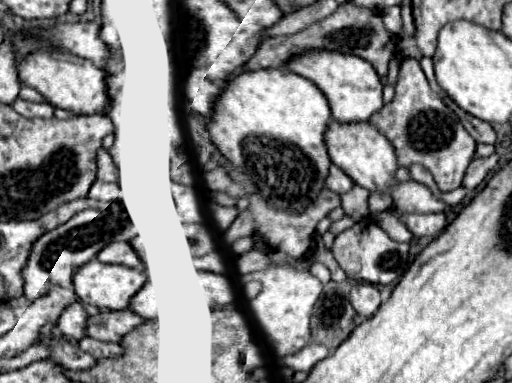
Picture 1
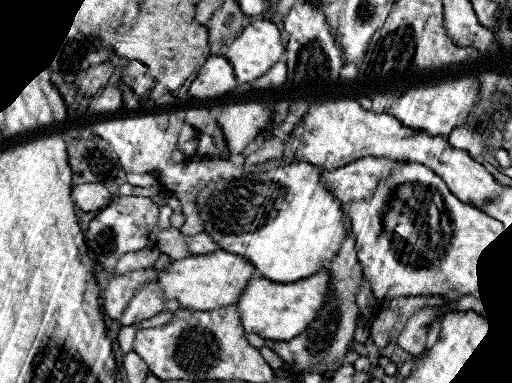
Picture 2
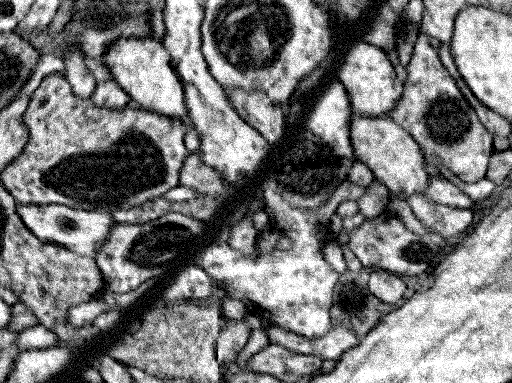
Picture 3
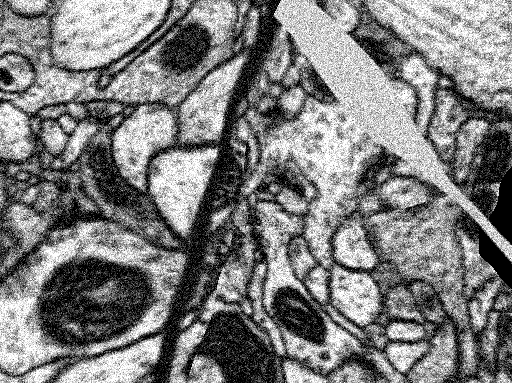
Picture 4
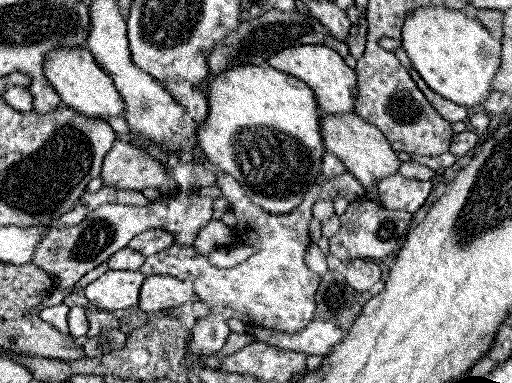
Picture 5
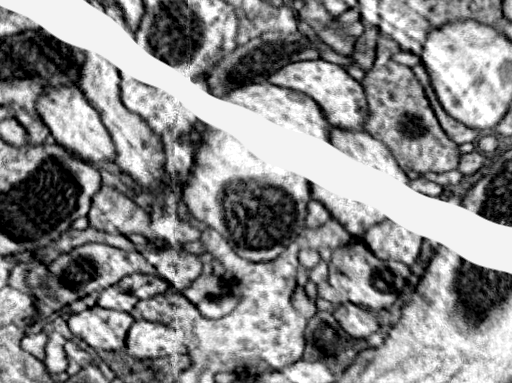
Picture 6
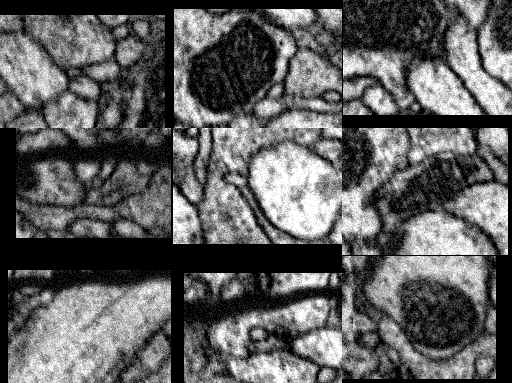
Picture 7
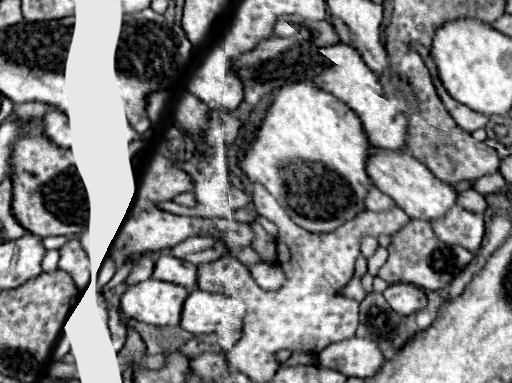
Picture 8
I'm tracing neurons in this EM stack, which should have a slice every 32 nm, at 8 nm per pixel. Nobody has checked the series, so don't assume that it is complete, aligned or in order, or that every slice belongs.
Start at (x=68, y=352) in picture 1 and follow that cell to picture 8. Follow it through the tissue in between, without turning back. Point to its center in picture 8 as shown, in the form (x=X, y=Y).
(x=20, y=333)

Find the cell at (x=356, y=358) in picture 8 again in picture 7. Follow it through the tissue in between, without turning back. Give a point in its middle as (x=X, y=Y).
(x=329, y=348)

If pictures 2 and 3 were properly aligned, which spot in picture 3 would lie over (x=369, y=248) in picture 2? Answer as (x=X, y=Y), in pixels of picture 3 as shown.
(x=300, y=62)

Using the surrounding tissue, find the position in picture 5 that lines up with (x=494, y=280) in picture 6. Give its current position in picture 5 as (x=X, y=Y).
(x=488, y=220)

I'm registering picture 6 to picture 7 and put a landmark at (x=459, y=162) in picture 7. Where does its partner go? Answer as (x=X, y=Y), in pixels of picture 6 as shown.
(x=281, y=42)

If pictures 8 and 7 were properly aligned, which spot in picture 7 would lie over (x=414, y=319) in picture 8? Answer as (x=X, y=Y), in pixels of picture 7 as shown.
(x=37, y=298)

